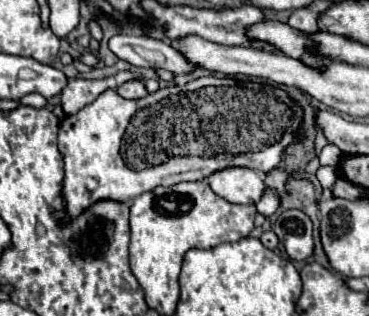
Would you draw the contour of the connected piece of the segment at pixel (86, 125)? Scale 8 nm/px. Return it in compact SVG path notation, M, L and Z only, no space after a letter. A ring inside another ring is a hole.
M249 82L249 86L255 91L267 88L269 94L290 106L294 112L295 117L292 117L292 121L283 133L280 142L276 142L276 144L272 144L272 146L268 146L260 152L221 153L210 157L170 158L170 162L164 162L162 166L154 166L154 170L142 170L142 172L130 170L120 158L120 142L122 142L122 134L126 132L126 122L130 122L130 118L136 114L136 110L146 106L145 100L146 102L158 102L160 96L166 98L166 96L178 94L181 91L178 86L159 89L140 100L126 100L116 90L106 90L92 104L84 106L78 114L66 116L60 122L58 148L60 148L60 152L64 156L64 164L66 164L66 176L64 176L62 190L64 190L64 198L68 200L68 208L66 208L68 216L70 218L78 216L84 208L88 208L96 200L110 198L110 200L128 202L128 200L140 196L142 192L154 190L156 186L170 186L170 184L184 182L184 180L204 180L212 172L222 170L222 168L230 168L230 166L246 166L246 168L256 168L260 172L270 172L272 168L276 168L284 158L284 151L287 146L299 137L298 130L302 122L303 111L282 89L276 88L275 90L266 84L253 82Z

